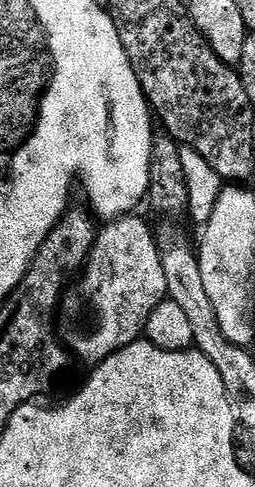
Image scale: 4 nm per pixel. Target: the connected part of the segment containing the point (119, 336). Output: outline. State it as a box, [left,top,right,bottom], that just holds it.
[60,215,167,367]

